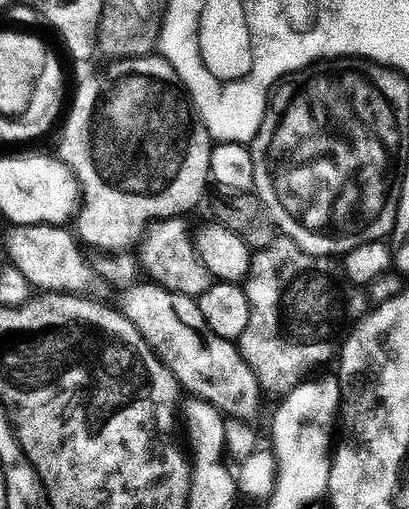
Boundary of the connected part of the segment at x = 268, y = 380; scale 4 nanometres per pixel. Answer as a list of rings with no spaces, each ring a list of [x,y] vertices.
[[[282,236],[273,241],[270,246],[262,249],[255,249],[250,256],[250,267],[244,279],[244,289],[248,296],[250,305],[250,324],[244,330],[241,337],[236,340],[240,356],[255,373],[258,385],[267,394],[278,394],[284,396],[288,391],[296,388],[301,382],[307,381],[308,374],[286,374],[286,370],[302,370],[302,366],[308,366],[302,362],[306,355],[292,353],[290,345],[274,346],[278,342],[277,314],[275,306],[278,302],[278,272],[284,263],[292,258],[296,247],[291,238]]]

